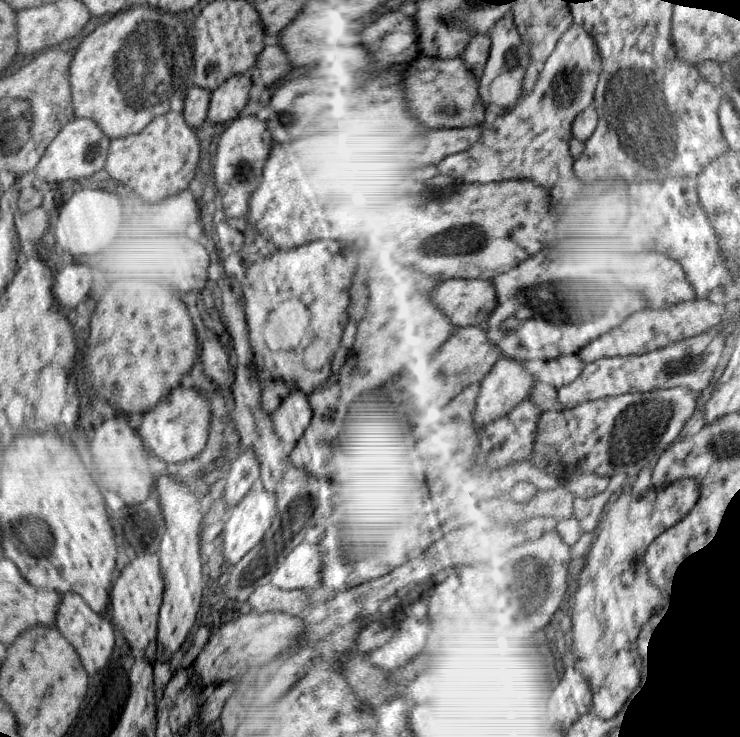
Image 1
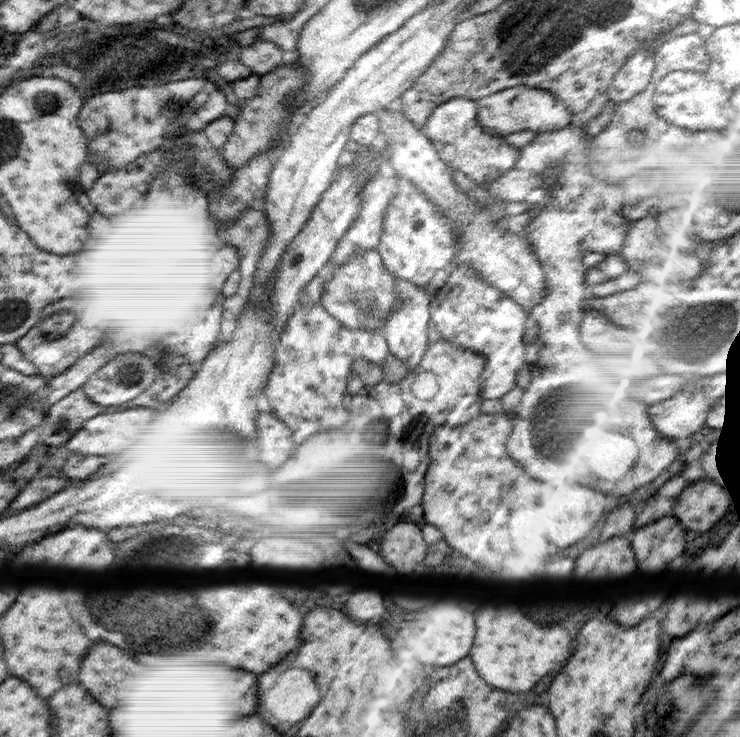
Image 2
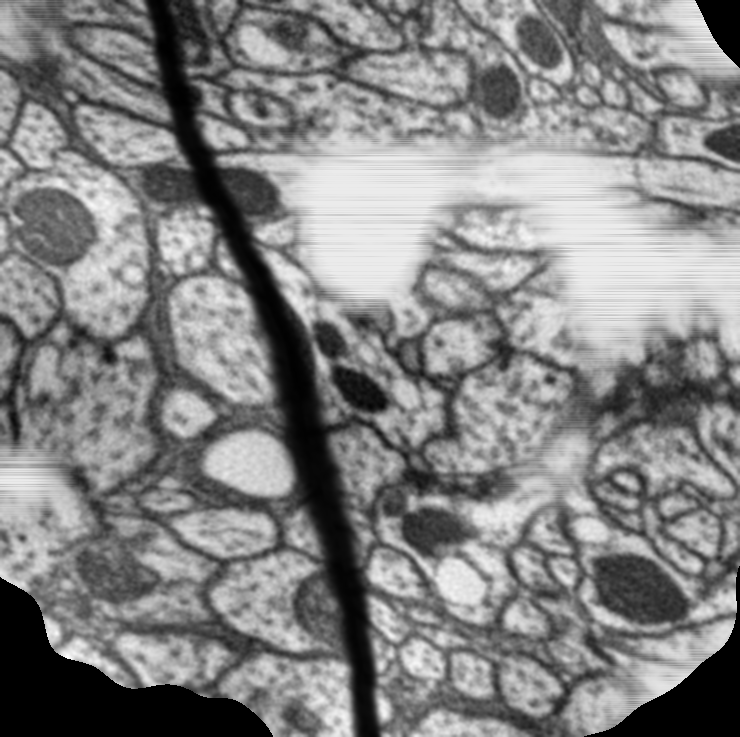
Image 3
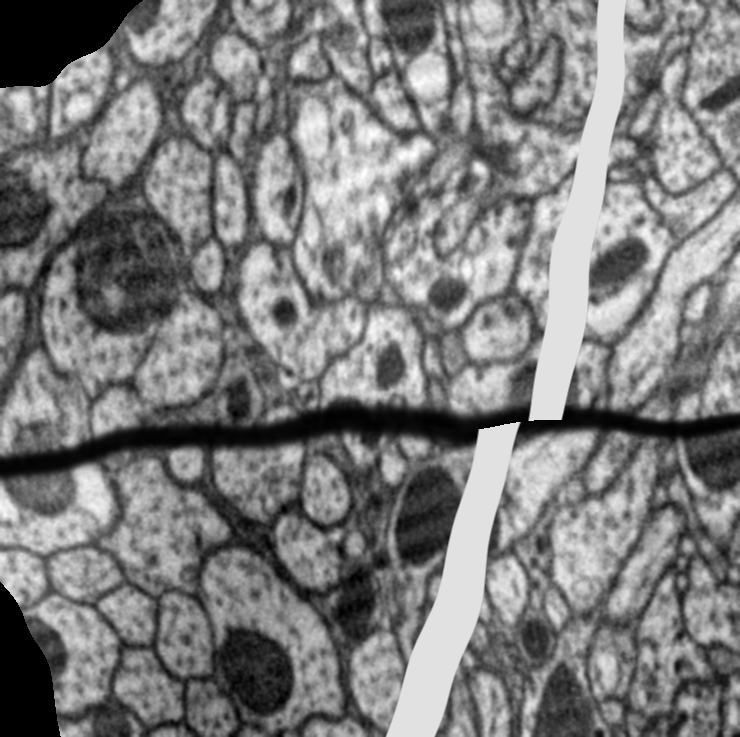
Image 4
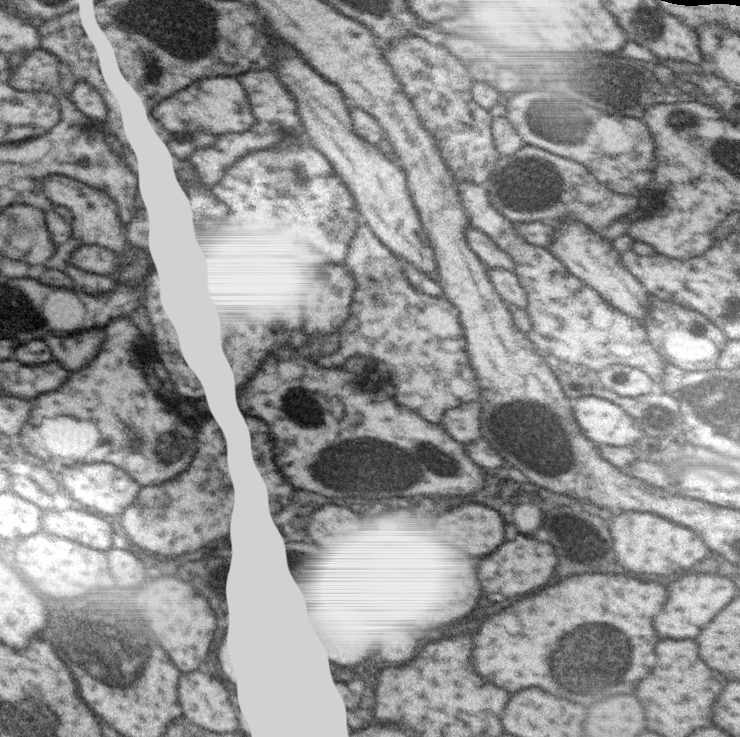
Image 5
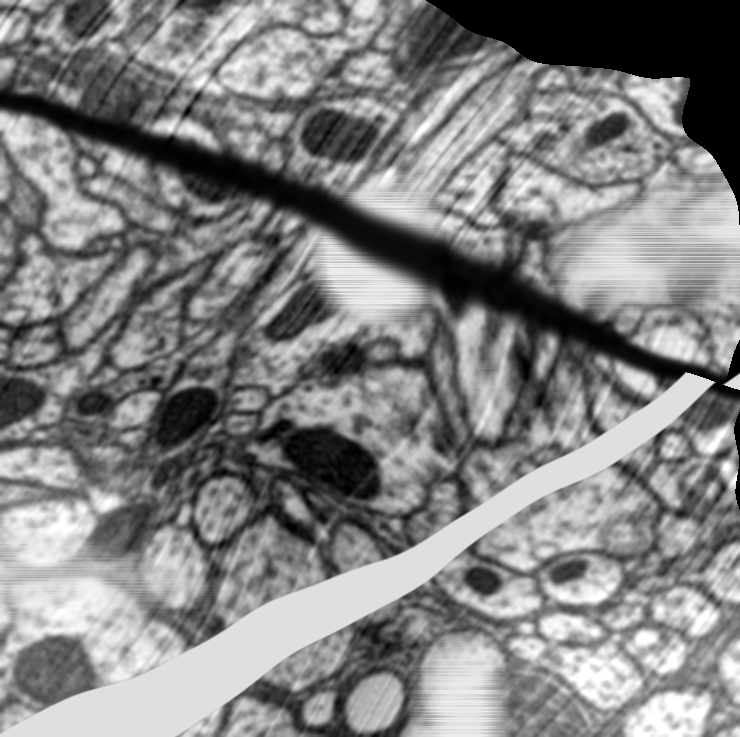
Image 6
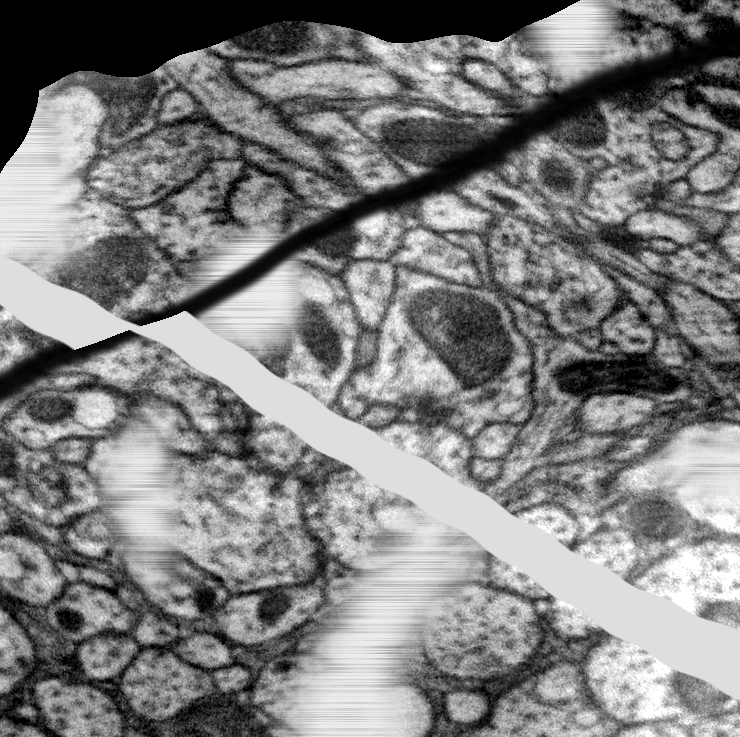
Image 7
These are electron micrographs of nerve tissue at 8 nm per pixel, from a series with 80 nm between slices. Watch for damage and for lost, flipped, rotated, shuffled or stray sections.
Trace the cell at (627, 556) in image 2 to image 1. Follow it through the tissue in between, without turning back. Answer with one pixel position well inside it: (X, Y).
(231, 96)

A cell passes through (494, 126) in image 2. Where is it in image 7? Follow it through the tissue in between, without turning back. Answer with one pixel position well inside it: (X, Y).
(191, 224)

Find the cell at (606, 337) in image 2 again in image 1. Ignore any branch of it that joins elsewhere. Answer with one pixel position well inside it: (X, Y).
(443, 97)

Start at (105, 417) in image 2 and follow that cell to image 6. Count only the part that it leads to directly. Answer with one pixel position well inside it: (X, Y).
(140, 408)

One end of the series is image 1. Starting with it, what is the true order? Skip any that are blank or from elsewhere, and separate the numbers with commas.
1, 7, 6, 4, 5, 3, 2

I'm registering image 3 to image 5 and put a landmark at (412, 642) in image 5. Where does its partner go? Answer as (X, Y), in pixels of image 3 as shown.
(173, 390)

